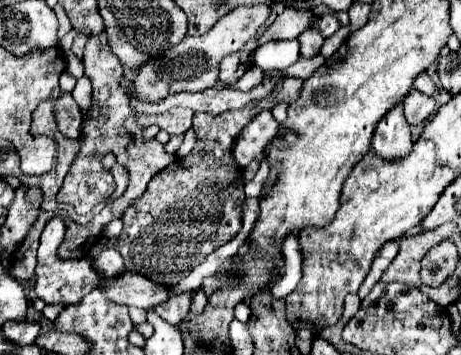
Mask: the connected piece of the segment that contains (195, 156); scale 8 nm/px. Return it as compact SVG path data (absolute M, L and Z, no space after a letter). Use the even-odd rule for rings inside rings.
M284 77L268 97L252 101L242 109L226 111L220 115L194 113L196 147L186 159L176 159L164 171L154 175L148 189L124 211L124 231L118 239L106 241L122 257L130 273L146 275L162 285L178 285L180 277L192 271L214 249L228 243L242 229L242 203L246 199L242 185L234 183L238 165L232 157L232 145L242 127L256 117L262 109L272 109L280 101L294 101L292 81L296 77Z

